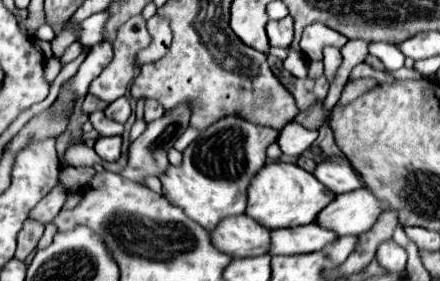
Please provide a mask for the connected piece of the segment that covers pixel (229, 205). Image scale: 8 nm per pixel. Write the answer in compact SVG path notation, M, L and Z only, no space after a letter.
M224 117L204 129L196 141L184 151L180 167L170 165L162 181L162 195L184 209L184 213L212 231L216 223L230 215L242 215L246 211L246 187L266 163L266 149L278 139L278 131L272 127L254 125L242 117Z

